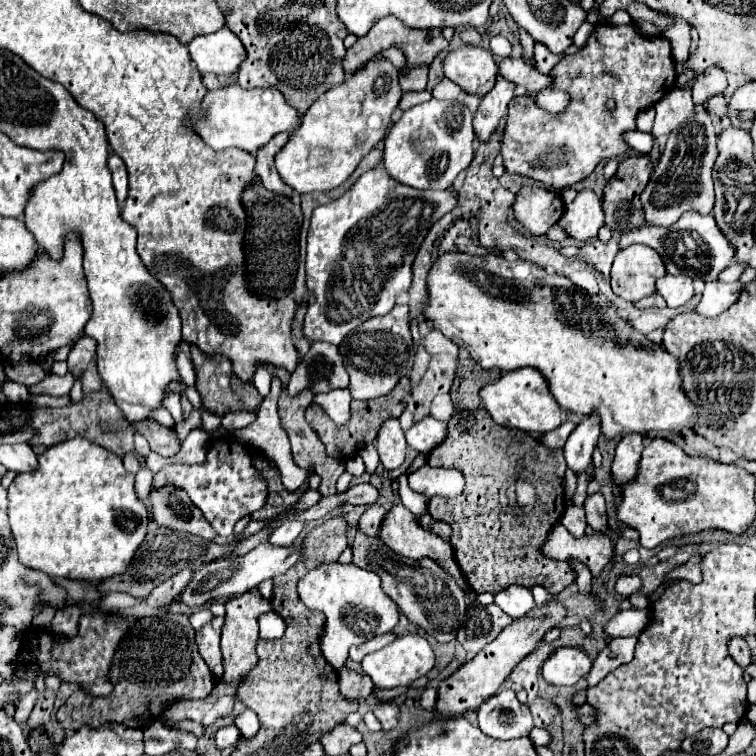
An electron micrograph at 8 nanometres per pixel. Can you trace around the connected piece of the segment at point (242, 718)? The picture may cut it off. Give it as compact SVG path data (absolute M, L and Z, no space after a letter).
M246 710L246 712L238 714L236 720L234 720L234 724L236 724L236 728L240 730L242 740L250 740L250 736L256 736L256 732L260 730L258 716L256 716L252 710Z

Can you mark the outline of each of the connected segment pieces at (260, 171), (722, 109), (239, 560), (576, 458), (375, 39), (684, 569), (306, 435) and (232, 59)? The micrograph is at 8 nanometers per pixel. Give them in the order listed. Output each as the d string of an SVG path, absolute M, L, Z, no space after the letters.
M280 132L276 134L268 144L264 144L264 148L260 148L258 156L256 156L256 168L254 172L258 174L258 178L264 182L266 188L272 188L274 192L280 192L280 194L286 194L286 196L292 196L292 188L288 188L278 172L276 172L276 166L274 166L274 156L276 152L288 142L288 132Z
M723 94L716 95L707 101L706 110L718 114L720 118L730 116Z
M262 542L258 548L254 548L252 552L244 554L244 556L228 556L228 558L214 560L212 564L204 564L204 568L200 568L192 574L192 580L180 592L178 602L186 604L190 608L202 608L202 606L210 604L212 600L218 600L218 598L240 596L244 592L254 590L262 580L284 574L288 568L294 566L296 558L298 558L298 546L274 548L272 544Z
M596 416L584 418L568 436L564 444L564 458L568 462L568 468L574 474L580 474L592 468L592 454L596 450L598 436L600 436L600 424Z
M388 16L388 18L378 20L378 22L370 28L368 34L364 34L362 38L358 38L356 44L354 44L352 48L348 48L346 58L344 58L344 72L346 72L348 76L354 74L356 68L358 68L362 62L370 60L370 58L376 56L380 50L390 48L390 46L400 48L400 50L404 52L404 56L406 56L406 66L400 70L400 76L402 76L402 74L406 74L408 70L416 68L416 66L430 66L432 60L434 60L434 56L436 56L438 52L442 52L442 50L448 46L448 42L444 40L440 28L432 28L432 30L414 30L414 28L406 28L398 18Z
M692 554L686 564L674 568L674 570L666 576L666 582L668 582L668 580L674 580L674 578L682 578L682 580L688 580L688 582L694 582L694 584L700 582L700 580L702 580L700 562L702 562L702 556L700 556L700 554Z
M283 389L278 400L278 414L280 414L280 420L284 424L284 430L288 432L288 438L290 438L290 444L292 444L292 454L294 454L296 464L302 466L302 468L306 468L306 470L312 470L314 474L318 474L320 476L318 492L322 496L332 496L332 494L336 494L336 480L346 470L346 466L344 466L344 462L340 462L336 458L330 458L326 454L326 448L324 448L322 440L318 438L318 434L306 422L304 410L312 404L312 398L314 398L314 394L310 390L304 390L302 394L298 394L298 396L292 398L292 396L286 396L286 389Z
M228 28L214 34L196 36L188 42L188 52L196 68L204 74L234 74L246 58L246 50Z

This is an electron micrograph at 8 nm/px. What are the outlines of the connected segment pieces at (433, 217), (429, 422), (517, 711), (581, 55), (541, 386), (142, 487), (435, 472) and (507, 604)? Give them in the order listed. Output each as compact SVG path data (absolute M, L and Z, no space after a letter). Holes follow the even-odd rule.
M372 168L372 170L364 172L344 196L328 202L328 204L324 204L324 206L318 206L318 208L314 210L314 214L312 214L312 224L310 224L310 230L308 230L308 256L306 256L305 260L306 288L308 288L308 312L306 312L306 318L304 318L304 334L306 334L306 338L312 340L312 342L314 342L314 340L322 340L322 342L330 342L330 344L338 346L348 332L352 332L356 326L360 326L360 324L366 322L368 318L388 314L388 312L394 308L394 304L396 304L396 294L406 292L406 290L410 288L410 282L412 282L412 262L414 262L416 252L418 252L424 236L428 234L430 226L432 226L438 218L442 218L446 212L450 212L454 206L456 206L456 192L454 192L452 188L442 190L442 192L408 188L408 186L396 182L394 178L390 178L384 168Z
M424 418L420 422L416 422L408 432L406 432L406 440L408 444L422 454L428 454L432 448L436 448L442 440L446 438L446 422L434 420L434 418Z
M502 690L488 698L478 708L478 720L488 726L480 726L486 736L498 740L510 740L528 736L532 726L532 716L526 704L522 704L514 690Z
M596 24L588 42L572 56L564 56L552 70L552 88L568 92L570 104L564 112L552 116L544 108L540 108L534 100L534 94L512 98L508 108L508 118L502 136L502 158L504 166L512 174L530 176L534 180L544 182L550 188L562 190L578 184L586 176L594 172L594 168L602 160L618 158L628 154L632 148L624 144L624 132L636 130L636 116L654 106L660 98L674 90L676 84L676 64L672 56L672 46L666 36L648 38L638 32L636 24L626 26L610 26L610 24ZM608 100L614 102L614 108L608 108Z
M520 368L504 374L498 382L492 382L480 390L484 408L500 426L520 428L524 432L550 432L562 424L562 408L550 394L546 378L536 368Z
M144 467L138 471L135 479L136 494L142 503L146 505L150 522L153 522L152 506L149 500L153 477L153 473L147 467Z
M424 464L422 468L408 474L408 484L414 492L424 494L426 498L444 496L454 498L464 490L464 474L460 470L450 468L432 468Z
M512 586L506 588L504 592L496 594L496 604L512 618L522 618L526 612L534 608L534 598L528 588Z

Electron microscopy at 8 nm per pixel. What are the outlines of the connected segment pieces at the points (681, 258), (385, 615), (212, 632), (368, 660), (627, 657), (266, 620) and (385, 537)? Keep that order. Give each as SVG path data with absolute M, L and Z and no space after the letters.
M684 212L678 218L678 222L672 224L670 228L644 226L644 228L626 232L620 240L620 248L626 248L630 244L646 244L654 248L664 260L668 274L686 274L690 278L702 278L704 282L716 280L716 276L734 260L734 248L728 244L728 240L720 232L714 216L712 214L704 216L700 212Z
M328 562L310 570L304 578L298 580L298 596L310 610L320 610L326 616L326 634L322 638L324 658L340 670L348 658L348 648L362 644L370 638L390 632L398 624L398 606L382 590L380 578L374 572L358 568L354 564Z
M216 616L210 624L200 628L196 634L196 644L200 648L200 654L216 676L222 676L222 652L220 652L222 626L224 626L224 618Z
M408 634L408 636L398 636L396 642L384 646L378 652L372 652L364 656L362 660L362 670L368 674L378 688L398 688L398 686L410 686L420 676L426 676L434 666L434 652L428 644L426 638L418 634Z
M630 636L630 638L612 638L608 642L608 646L594 660L592 670L588 674L588 684L590 686L596 686L612 670L616 670L622 664L628 664L632 660L632 656L634 656L636 644L638 644L638 638L636 636Z
M266 612L262 616L258 616L258 624L260 624L260 638L266 640L274 640L284 636L284 620L276 614L276 612Z
M394 502L394 506L386 512L386 516L384 516L384 520L382 520L382 526L380 526L380 532L378 532L378 538L380 538L388 548L392 548L396 554L400 554L400 556L406 556L406 558L412 558L412 560L418 560L418 558L424 558L424 556L434 558L436 562L440 562L440 564L448 570L448 574L458 582L458 586L464 588L466 580L464 580L464 576L462 576L462 572L460 572L454 556L452 556L450 544L444 542L440 536L436 536L436 534L426 532L424 528L420 528L418 518L416 518L410 510L406 510L402 502Z

